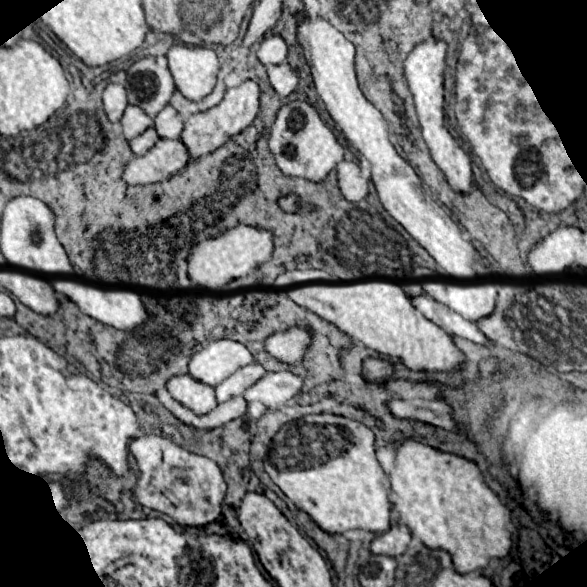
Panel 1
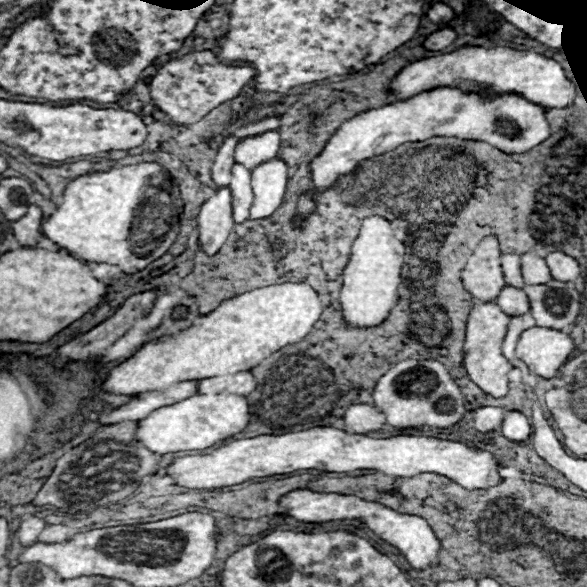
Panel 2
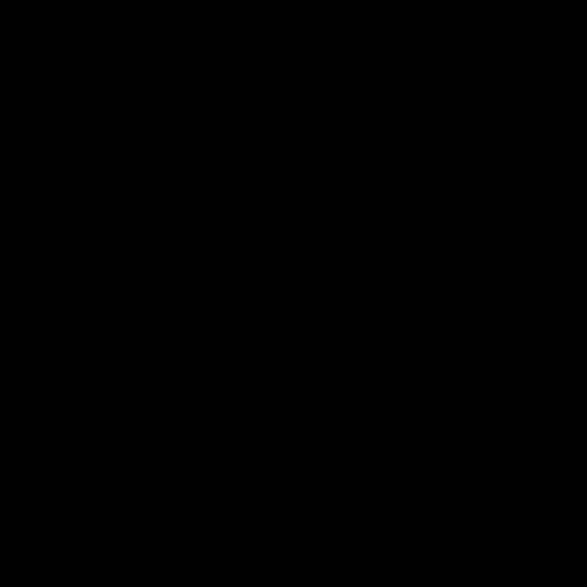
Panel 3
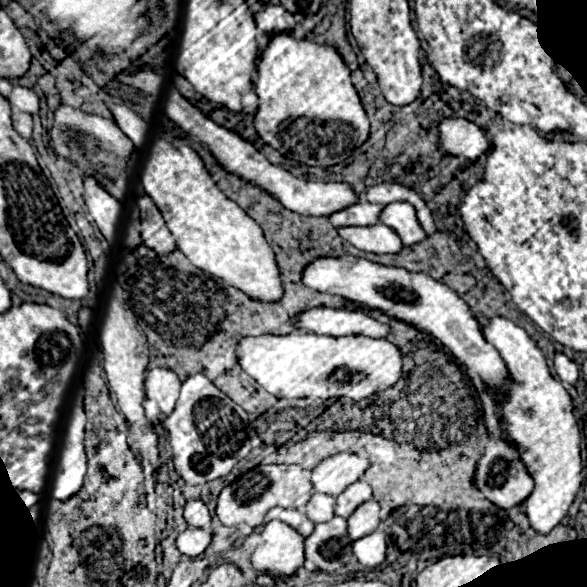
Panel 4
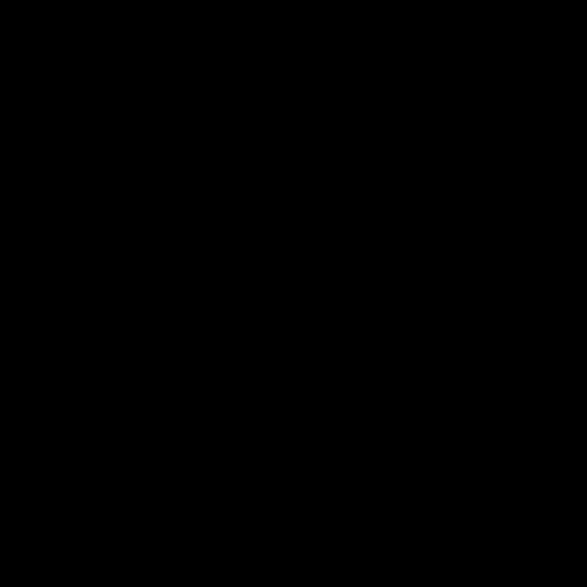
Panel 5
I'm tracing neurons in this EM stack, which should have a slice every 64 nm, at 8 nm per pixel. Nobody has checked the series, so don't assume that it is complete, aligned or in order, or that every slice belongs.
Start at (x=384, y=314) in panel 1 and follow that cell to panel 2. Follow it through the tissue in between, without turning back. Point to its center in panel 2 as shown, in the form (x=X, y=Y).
(x=238, y=334)

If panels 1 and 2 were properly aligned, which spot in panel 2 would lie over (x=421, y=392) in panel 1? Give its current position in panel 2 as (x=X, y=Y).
(x=132, y=335)

